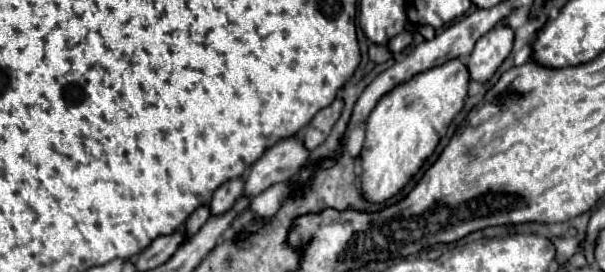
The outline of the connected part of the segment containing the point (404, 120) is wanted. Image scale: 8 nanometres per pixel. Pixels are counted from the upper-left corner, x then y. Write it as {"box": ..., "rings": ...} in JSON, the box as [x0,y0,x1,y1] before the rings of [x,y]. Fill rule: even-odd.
{"box":[361,59,471,203],"rings":[[[449,59],[439,67],[431,67],[407,83],[393,87],[379,99],[367,119],[361,189],[369,201],[381,203],[399,193],[407,181],[421,169],[423,161],[435,151],[439,139],[447,133],[451,119],[461,111],[467,97],[471,77],[461,59]]]}

